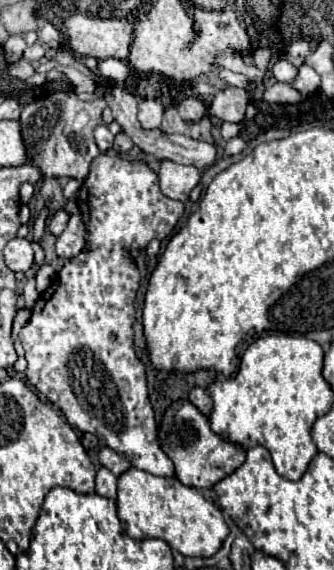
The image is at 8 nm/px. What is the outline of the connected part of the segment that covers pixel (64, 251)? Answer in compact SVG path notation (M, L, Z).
M74 213L70 217L64 233L56 241L58 257L60 259L70 259L70 257L78 255L84 249L84 245L86 245L84 235L86 235L86 227L82 223L82 217L80 217L80 213Z

